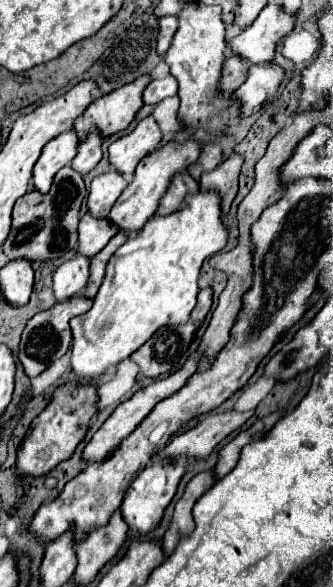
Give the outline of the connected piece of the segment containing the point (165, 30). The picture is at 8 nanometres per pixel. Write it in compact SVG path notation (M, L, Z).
M160 17L158 19L160 23L160 33L158 33L158 45L156 45L156 53L158 55L164 55L170 47L170 41L172 41L172 35L176 33L176 27L178 27L178 19L174 17Z

